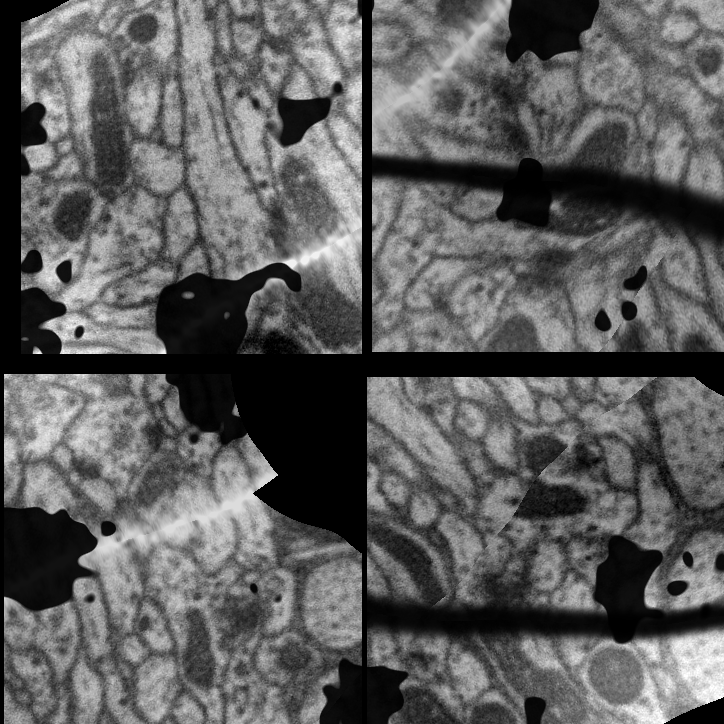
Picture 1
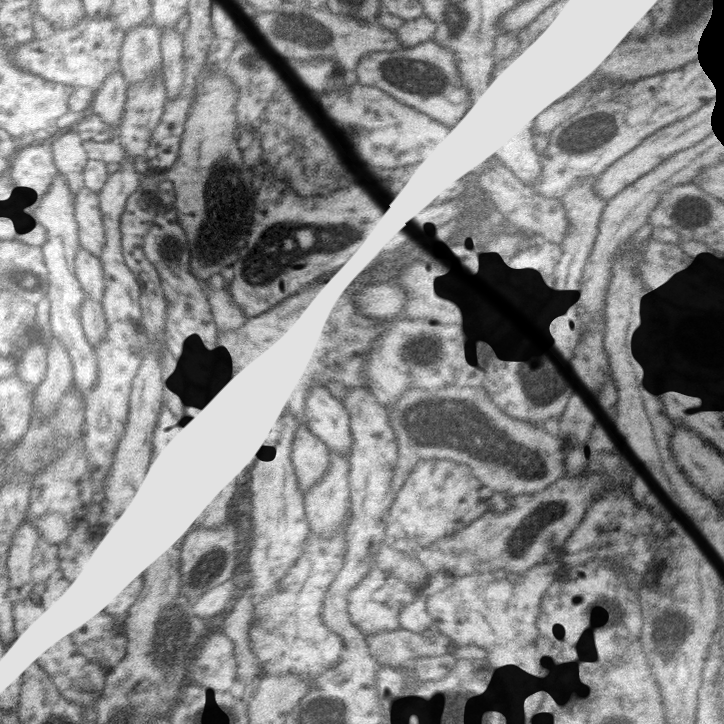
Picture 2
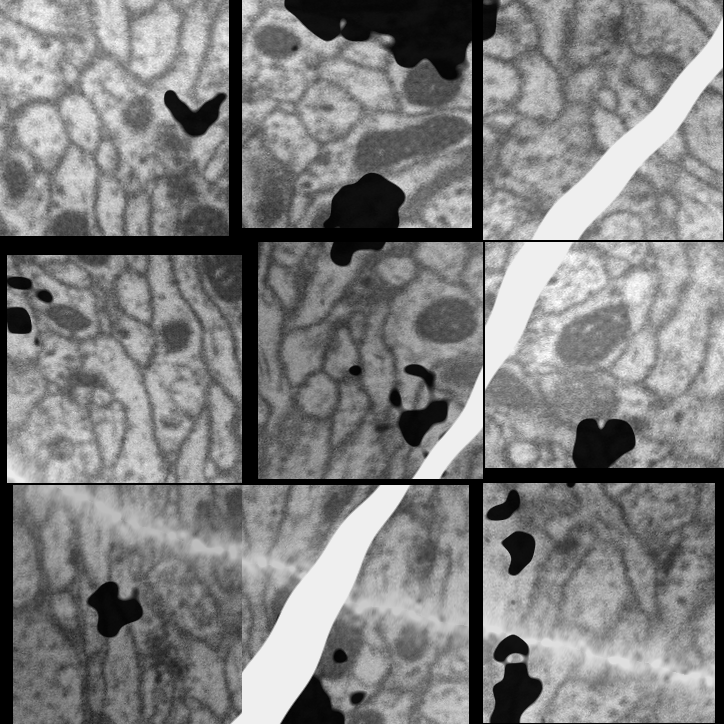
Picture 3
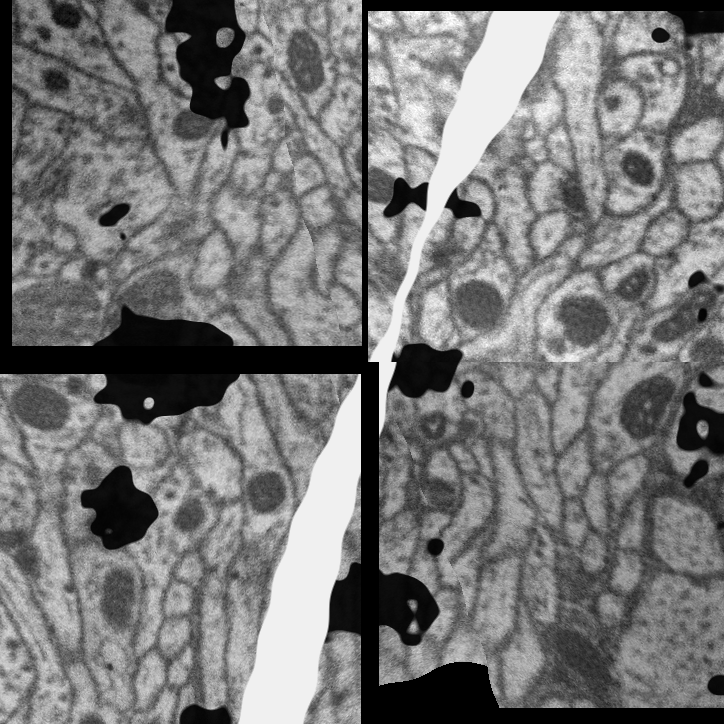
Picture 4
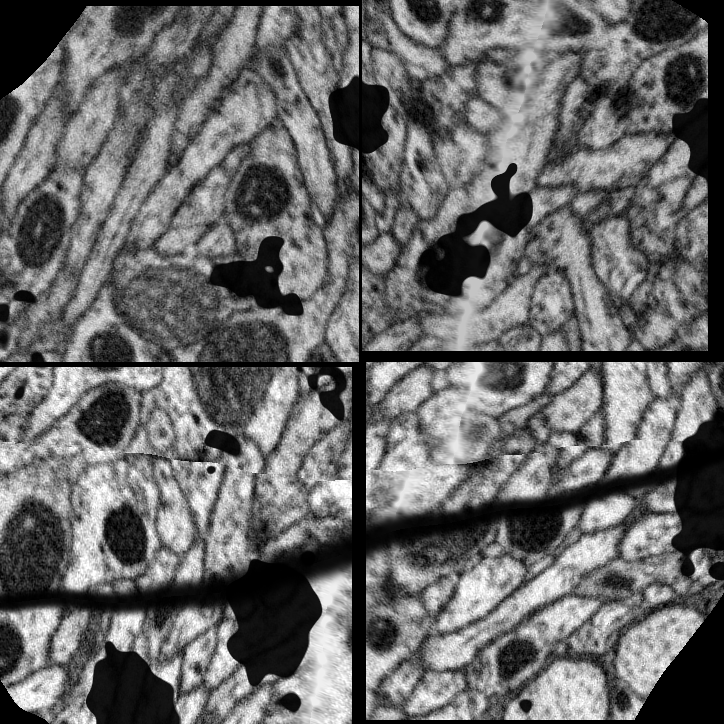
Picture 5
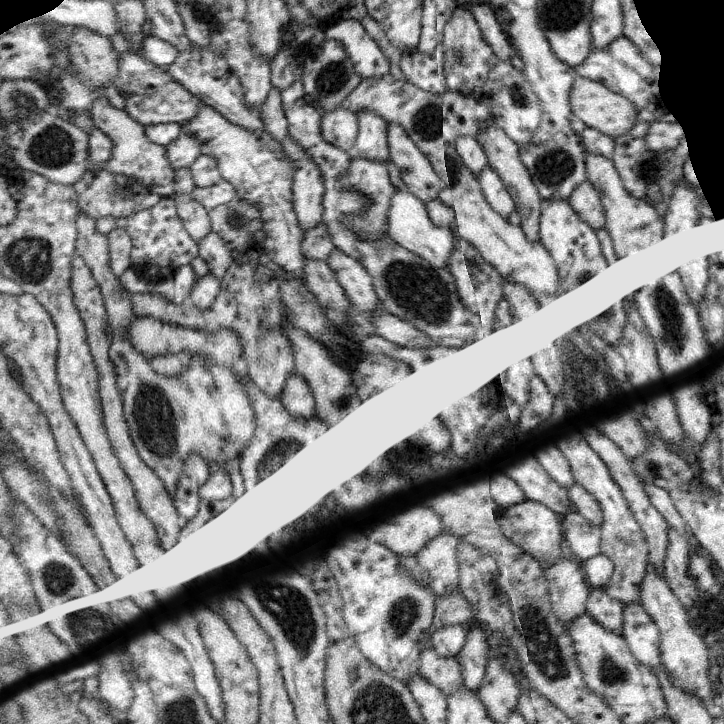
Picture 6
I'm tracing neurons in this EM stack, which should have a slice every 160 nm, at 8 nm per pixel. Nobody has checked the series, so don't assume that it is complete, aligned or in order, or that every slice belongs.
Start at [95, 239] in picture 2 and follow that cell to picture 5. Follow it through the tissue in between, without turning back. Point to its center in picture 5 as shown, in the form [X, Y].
[655, 428]

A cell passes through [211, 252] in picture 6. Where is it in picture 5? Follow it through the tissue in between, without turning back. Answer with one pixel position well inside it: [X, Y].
[378, 258]

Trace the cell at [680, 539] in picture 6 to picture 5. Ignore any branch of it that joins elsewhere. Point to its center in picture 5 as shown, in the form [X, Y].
[248, 714]

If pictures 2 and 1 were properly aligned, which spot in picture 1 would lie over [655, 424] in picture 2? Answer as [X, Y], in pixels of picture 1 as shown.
[378, 205]

